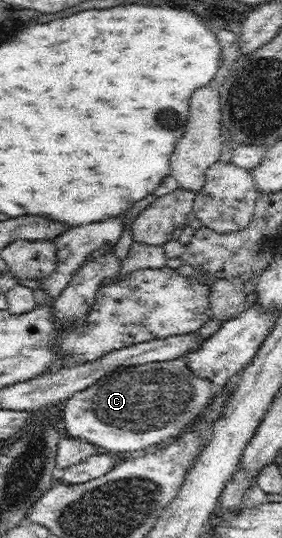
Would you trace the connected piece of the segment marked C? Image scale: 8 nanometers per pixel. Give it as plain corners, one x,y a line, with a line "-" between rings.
186,359
158,361
145,365
126,366
106,374
94,385
69,397
60,407
60,414
66,424
68,435
93,443
98,449
113,452
146,451
158,444
166,444
176,439
186,425
193,423
203,415
211,401
213,383
209,379
198,377
190,371

